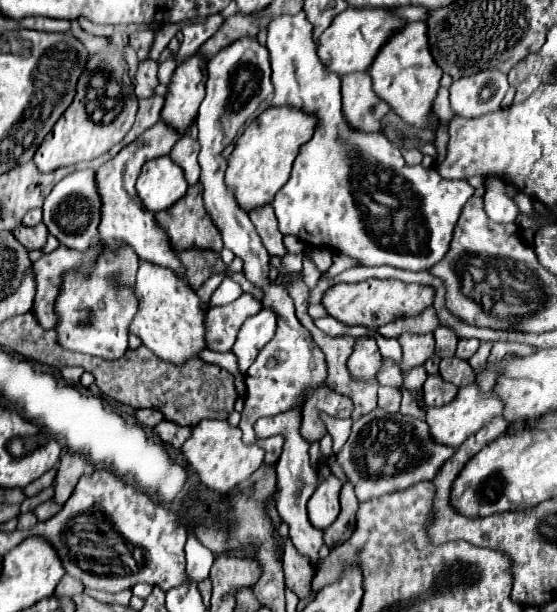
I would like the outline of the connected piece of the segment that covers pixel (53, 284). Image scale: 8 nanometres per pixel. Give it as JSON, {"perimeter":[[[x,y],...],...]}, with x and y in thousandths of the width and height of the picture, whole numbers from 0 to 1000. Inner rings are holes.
{"perimeter":[[[104,402],[97,412],[79,415],[68,428],[57,431],[61,435],[61,461],[65,461],[57,513],[75,536],[90,539],[101,529],[97,490],[108,474],[111,448],[144,435],[154,425],[169,425],[172,418],[176,418],[176,408],[140,412],[140,408],[126,408],[118,402]]]}

